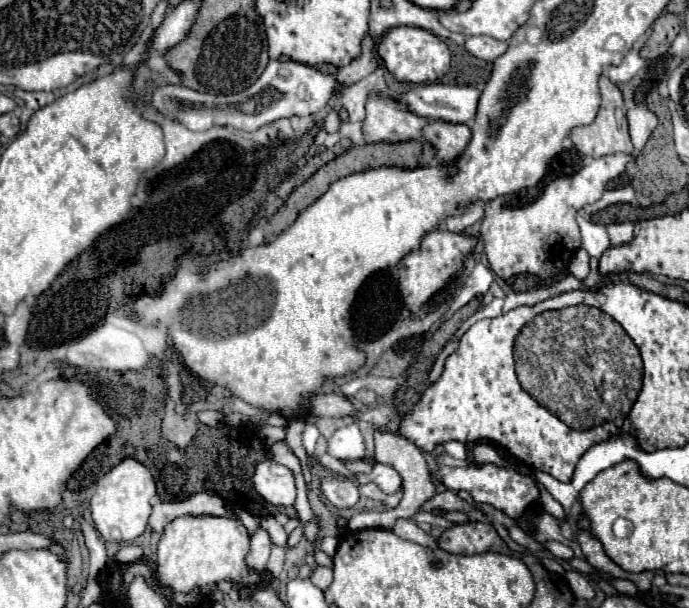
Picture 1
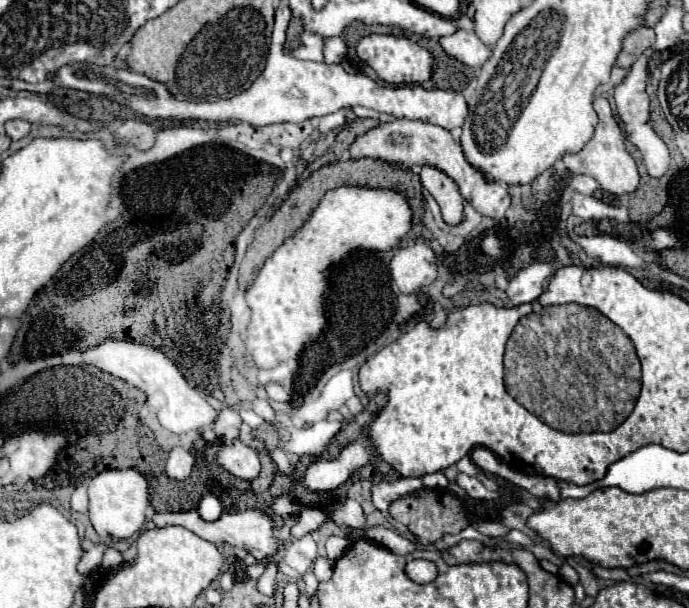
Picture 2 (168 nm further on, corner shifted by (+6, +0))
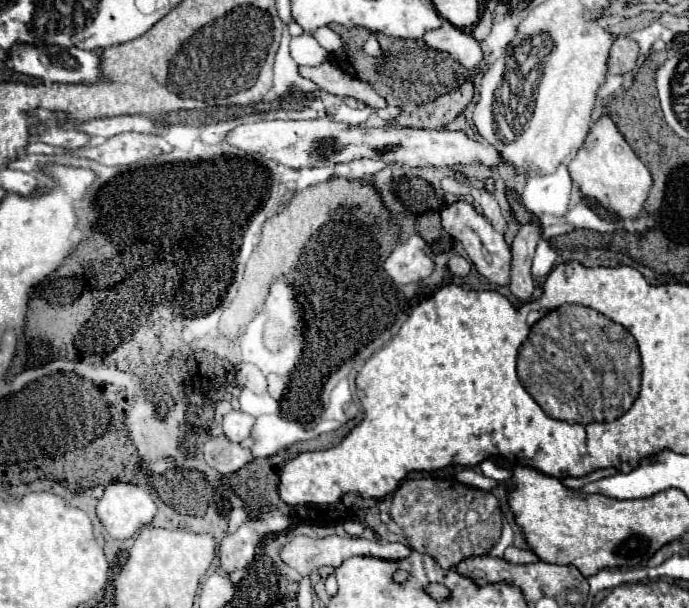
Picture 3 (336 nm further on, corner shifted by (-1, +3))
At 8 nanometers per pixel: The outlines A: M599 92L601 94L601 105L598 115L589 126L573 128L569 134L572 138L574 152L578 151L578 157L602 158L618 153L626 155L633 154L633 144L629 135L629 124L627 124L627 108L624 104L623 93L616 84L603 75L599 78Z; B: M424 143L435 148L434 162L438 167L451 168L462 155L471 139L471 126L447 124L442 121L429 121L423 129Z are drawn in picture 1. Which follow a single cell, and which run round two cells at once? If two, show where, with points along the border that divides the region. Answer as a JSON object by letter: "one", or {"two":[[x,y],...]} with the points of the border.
{"A":"one","B":"one"}

